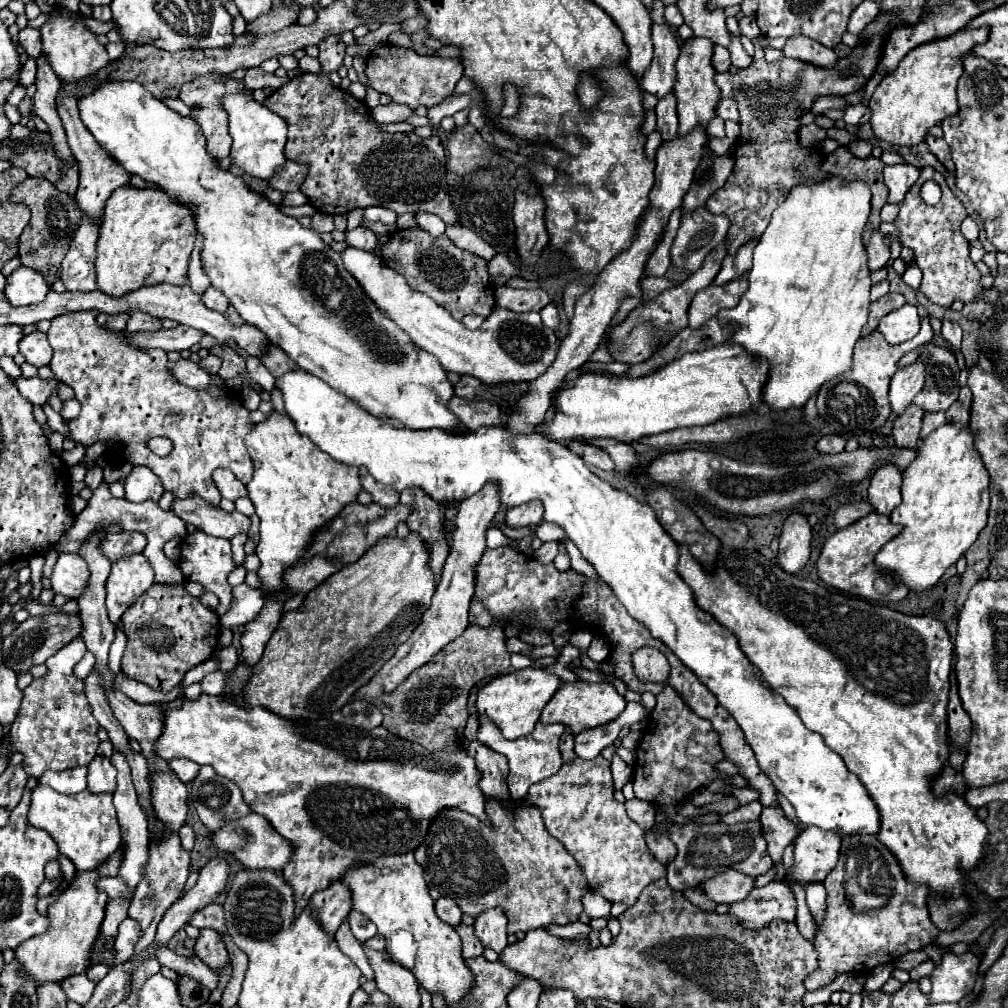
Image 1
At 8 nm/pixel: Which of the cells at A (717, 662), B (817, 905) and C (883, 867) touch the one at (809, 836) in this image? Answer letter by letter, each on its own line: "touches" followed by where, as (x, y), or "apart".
A: touches (825, 830)
B: touches (812, 883)
C: touches (837, 860)

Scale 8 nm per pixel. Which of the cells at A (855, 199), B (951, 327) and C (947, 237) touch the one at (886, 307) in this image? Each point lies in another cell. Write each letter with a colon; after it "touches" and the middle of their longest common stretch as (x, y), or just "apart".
A: touches (866, 319)
B: apart
C: apart

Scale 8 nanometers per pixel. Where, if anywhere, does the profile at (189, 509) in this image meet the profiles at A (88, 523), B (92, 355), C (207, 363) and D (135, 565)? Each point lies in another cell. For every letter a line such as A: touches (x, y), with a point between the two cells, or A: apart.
A: touches (179, 517)
B: touches (200, 498)
C: apart
D: apart

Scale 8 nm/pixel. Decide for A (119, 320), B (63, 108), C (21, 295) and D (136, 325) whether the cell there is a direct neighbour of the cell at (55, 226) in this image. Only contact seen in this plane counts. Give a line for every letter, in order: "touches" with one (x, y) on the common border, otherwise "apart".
A: apart
B: touches (78, 205)
C: touches (35, 271)
D: apart

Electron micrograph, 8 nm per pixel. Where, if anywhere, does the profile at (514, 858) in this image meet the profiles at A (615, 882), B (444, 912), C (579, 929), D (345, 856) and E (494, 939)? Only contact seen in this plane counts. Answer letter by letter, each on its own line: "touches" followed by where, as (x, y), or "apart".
A: touches (560, 842)
B: touches (455, 902)
C: touches (562, 924)
D: touches (461, 811)
E: touches (503, 911)

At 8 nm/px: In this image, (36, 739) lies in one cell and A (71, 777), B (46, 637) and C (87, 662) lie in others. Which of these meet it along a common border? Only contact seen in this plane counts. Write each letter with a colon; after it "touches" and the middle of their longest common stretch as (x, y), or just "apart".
A: touches (63, 770)
B: touches (61, 648)
C: touches (75, 666)

